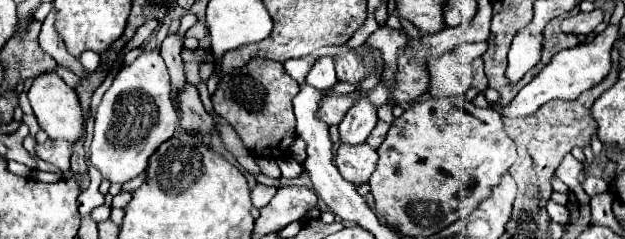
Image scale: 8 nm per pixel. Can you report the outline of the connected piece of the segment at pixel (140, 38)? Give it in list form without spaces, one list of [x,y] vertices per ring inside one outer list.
[[[151,19],[151,21],[147,21],[143,27],[139,27],[137,29],[137,33],[135,33],[135,37],[125,45],[125,49],[131,50],[135,49],[135,47],[139,47],[139,45],[143,45],[147,39],[149,39],[149,35],[155,31],[159,27],[159,23],[155,21],[155,19]]]

